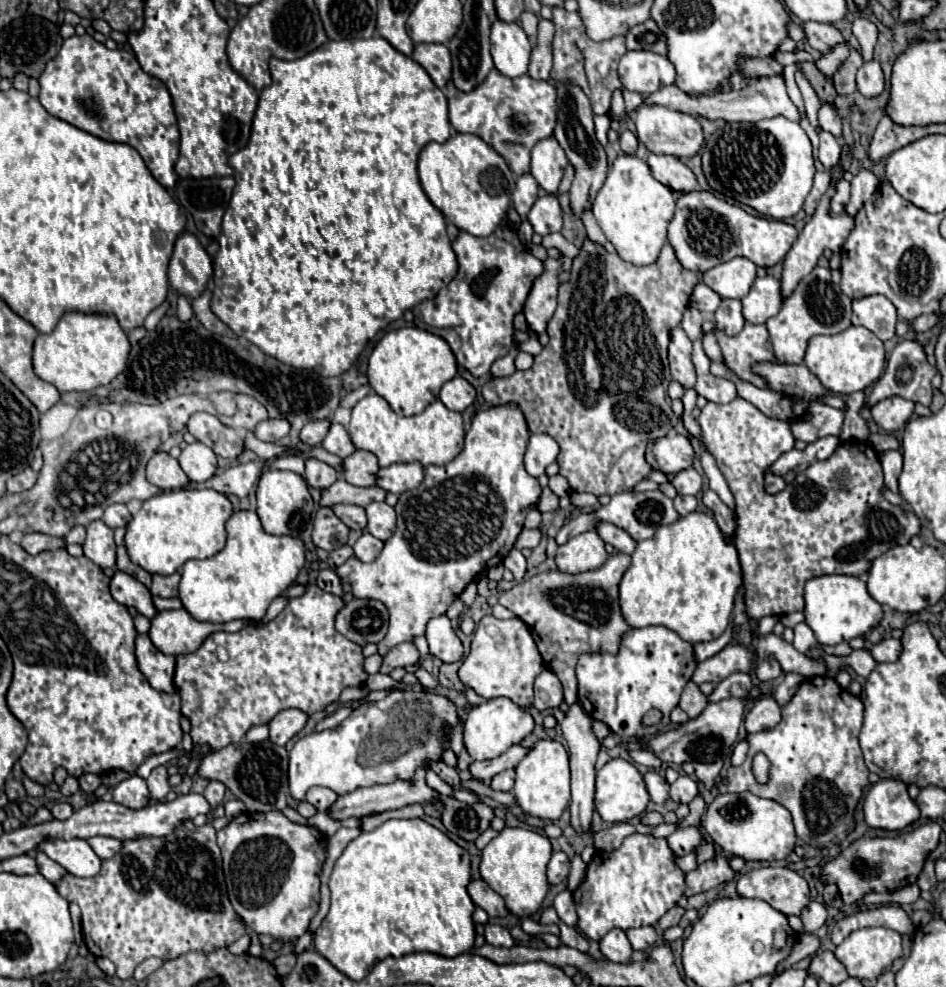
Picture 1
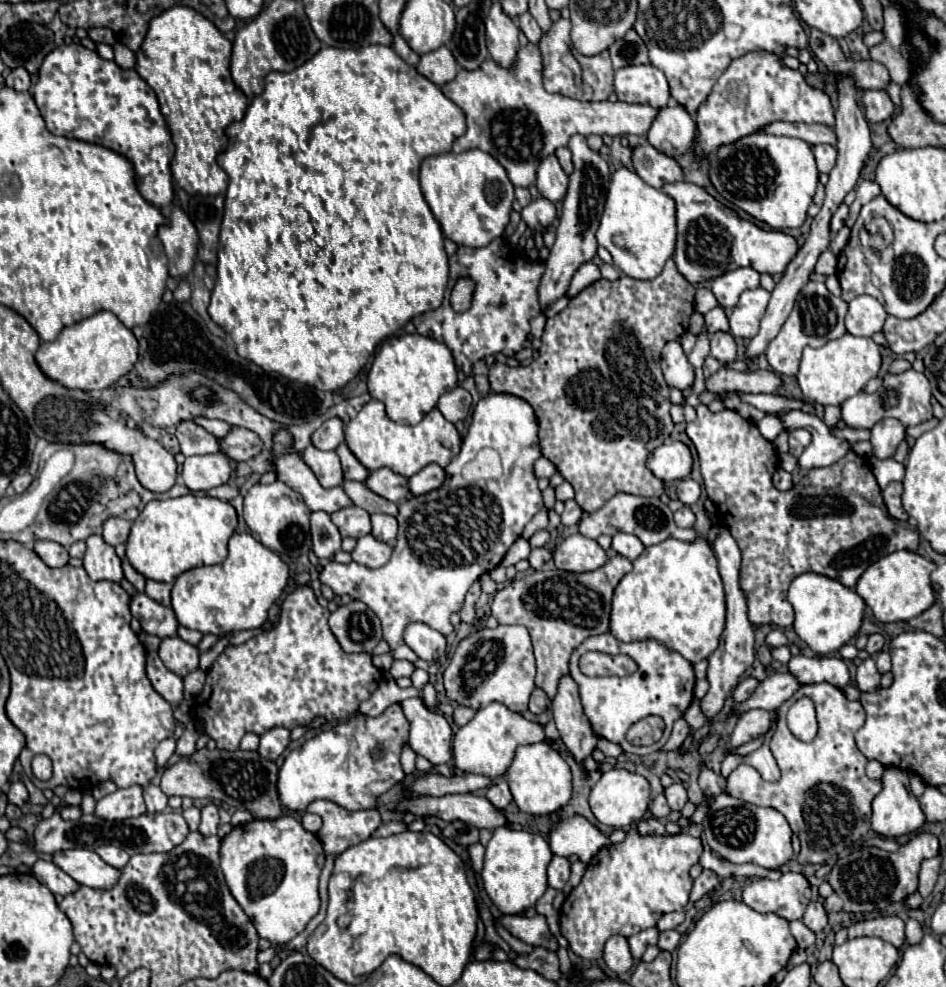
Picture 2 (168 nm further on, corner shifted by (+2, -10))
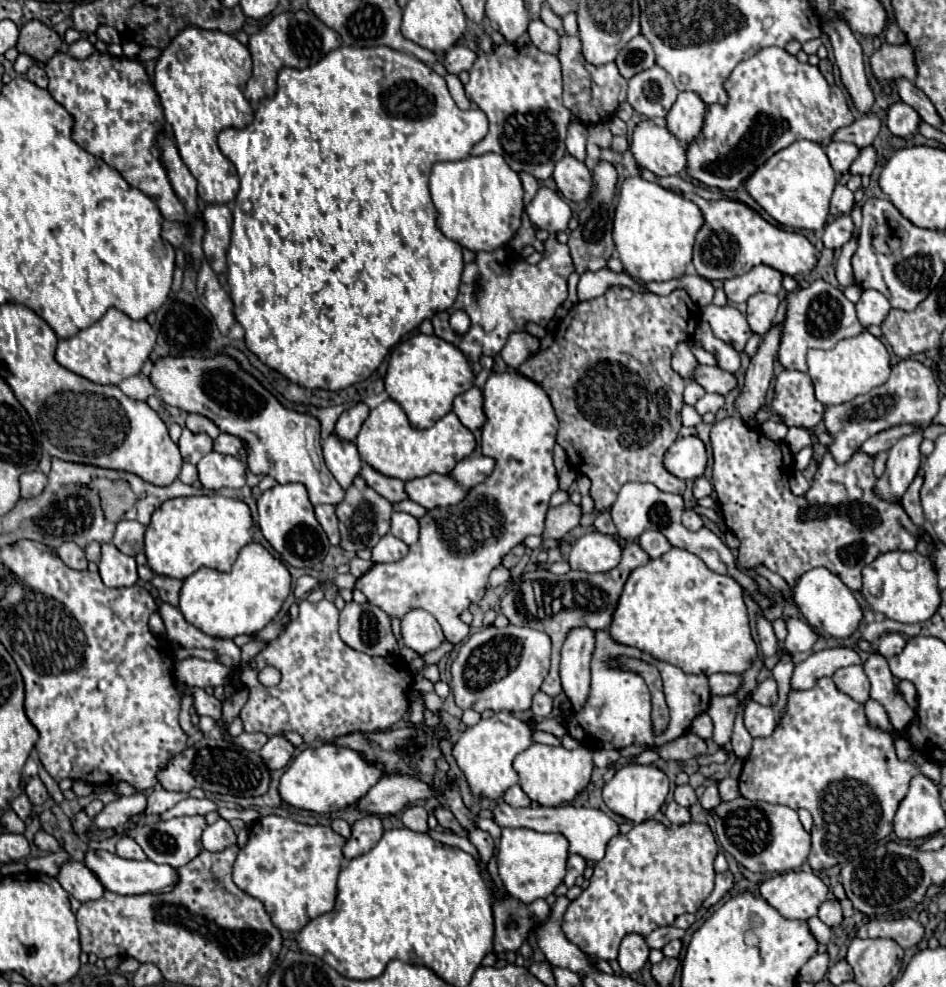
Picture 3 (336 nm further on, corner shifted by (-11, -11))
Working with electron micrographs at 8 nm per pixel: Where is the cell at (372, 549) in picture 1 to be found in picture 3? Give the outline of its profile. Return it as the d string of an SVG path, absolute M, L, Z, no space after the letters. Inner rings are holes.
M385 535L381 537L381 541L371 549L371 561L373 563L393 563L393 561L399 561L407 555L407 545L393 537L393 535Z

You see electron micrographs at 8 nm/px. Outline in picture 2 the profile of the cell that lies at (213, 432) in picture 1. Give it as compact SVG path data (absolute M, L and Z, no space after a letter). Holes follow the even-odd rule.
M192 420L180 422L176 426L176 438L180 442L180 452L184 456L218 452L218 438L216 436L210 436L210 432L206 432L202 426L194 424Z

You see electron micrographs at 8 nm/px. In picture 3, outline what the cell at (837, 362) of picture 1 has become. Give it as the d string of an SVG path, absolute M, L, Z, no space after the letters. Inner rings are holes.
M863 331L849 339L841 339L829 351L809 349L807 365L809 365L809 377L813 379L815 385L815 397L827 407L841 405L857 395L869 393L873 387L883 385L891 373L887 347L869 331Z

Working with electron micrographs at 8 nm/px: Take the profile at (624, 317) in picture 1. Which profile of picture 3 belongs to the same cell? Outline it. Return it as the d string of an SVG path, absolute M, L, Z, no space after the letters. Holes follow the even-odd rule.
M611 287L601 297L577 303L569 315L561 319L555 343L543 353L529 357L517 369L517 373L539 383L549 395L559 419L557 443L565 449L569 465L591 479L591 497L597 511L609 509L615 503L619 489L629 481L653 483L669 493L685 493L685 481L677 479L663 467L663 455L681 429L683 397L679 397L679 391L683 393L681 387L685 387L685 381L671 369L671 355L679 341L689 341L693 337L699 325L695 309L699 307L691 301L685 289L675 289L661 297L653 293L637 293L627 287ZM635 357L639 361L635 361ZM643 363L651 363L655 369L647 369Z

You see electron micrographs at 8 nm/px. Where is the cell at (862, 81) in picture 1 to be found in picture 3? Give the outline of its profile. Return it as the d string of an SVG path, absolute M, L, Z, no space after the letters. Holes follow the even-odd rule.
M897 101L897 103L889 105L889 109L887 109L887 127L897 137L911 139L919 127L919 121L921 121L921 117L907 103Z

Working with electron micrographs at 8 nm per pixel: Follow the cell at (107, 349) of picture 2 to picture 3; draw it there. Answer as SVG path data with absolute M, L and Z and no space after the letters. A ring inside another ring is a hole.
M109 309L97 323L81 329L71 339L61 339L55 359L65 369L101 385L119 385L123 379L141 371L155 347L155 331L147 321L133 321L119 309Z

